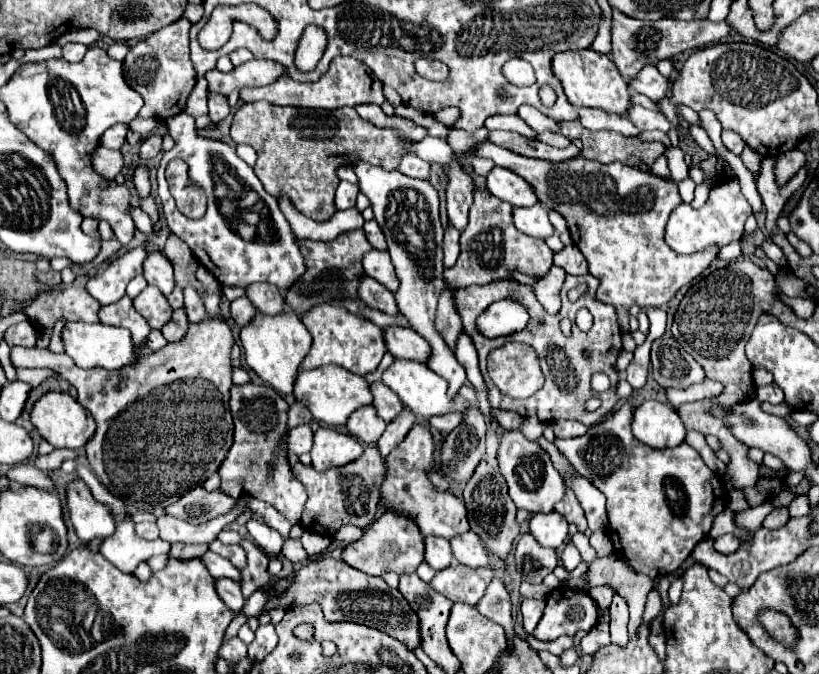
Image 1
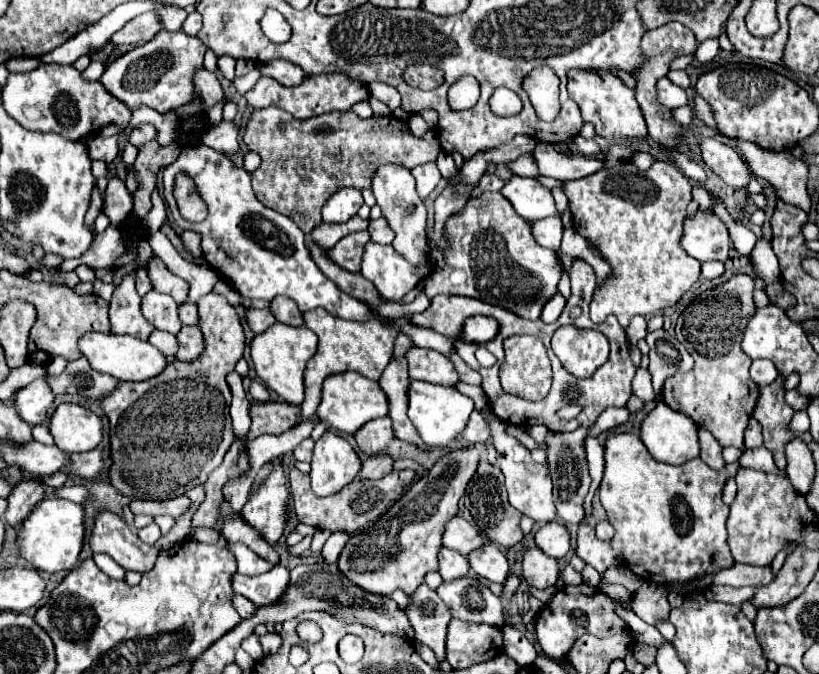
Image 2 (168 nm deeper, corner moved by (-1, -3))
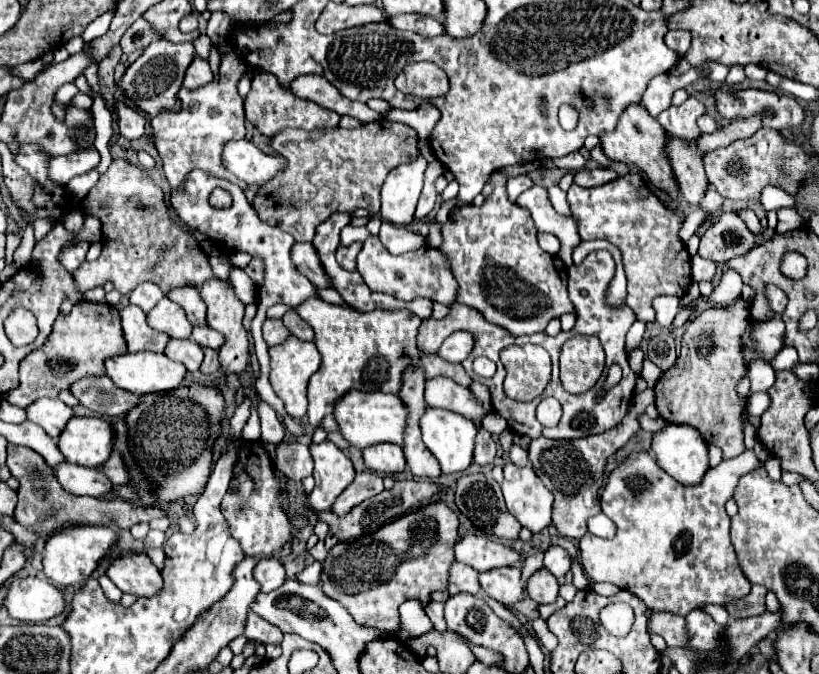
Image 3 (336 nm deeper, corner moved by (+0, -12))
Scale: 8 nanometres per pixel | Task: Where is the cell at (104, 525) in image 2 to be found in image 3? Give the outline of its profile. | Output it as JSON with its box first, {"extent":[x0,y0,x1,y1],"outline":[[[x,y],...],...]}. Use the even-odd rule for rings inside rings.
{"extent":[106,552,162,596],"outline":[[[144,552],[120,554],[110,560],[106,576],[122,590],[134,596],[154,596],[162,588],[162,576]]]}

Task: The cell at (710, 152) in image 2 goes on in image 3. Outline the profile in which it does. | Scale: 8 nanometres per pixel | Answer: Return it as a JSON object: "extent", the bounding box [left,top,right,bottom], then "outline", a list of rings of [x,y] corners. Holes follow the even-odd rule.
{"extent":[762,188,794,210],"outline":[[[764,188],[762,190],[762,206],[764,210],[776,210],[776,208],[782,208],[782,206],[792,206],[794,208],[794,198],[784,192],[782,188]]]}

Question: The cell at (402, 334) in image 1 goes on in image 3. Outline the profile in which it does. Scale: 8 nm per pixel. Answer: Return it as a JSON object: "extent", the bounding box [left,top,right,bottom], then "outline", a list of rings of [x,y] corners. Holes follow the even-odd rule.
{"extent":[426,376,484,422],"outline":[[[434,376],[426,380],[426,404],[434,408],[446,408],[452,412],[458,412],[472,422],[480,420],[484,416],[482,404],[476,400],[476,396],[470,392],[470,388],[462,388],[460,384],[454,384],[448,376]]]}

